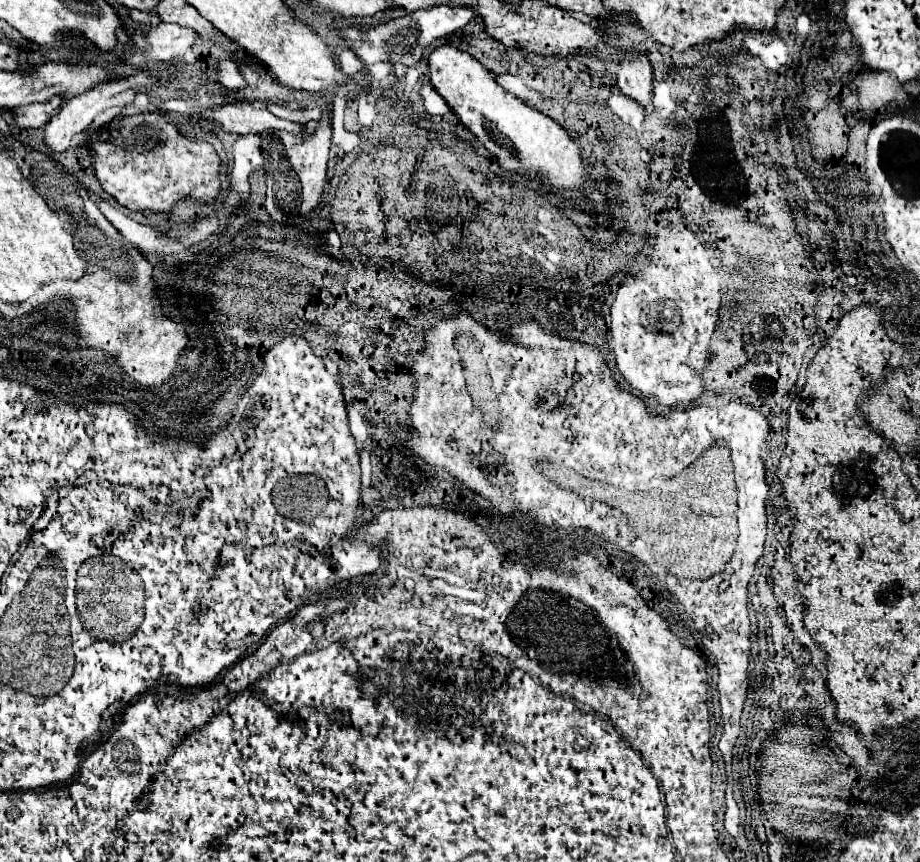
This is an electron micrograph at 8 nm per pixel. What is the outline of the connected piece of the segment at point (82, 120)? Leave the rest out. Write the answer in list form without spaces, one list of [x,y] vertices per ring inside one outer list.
[[[139,73],[139,75],[129,77],[129,79],[123,79],[123,81],[109,81],[109,83],[101,83],[101,85],[95,85],[95,87],[83,91],[81,95],[69,99],[67,105],[61,109],[61,113],[49,121],[49,125],[43,131],[43,143],[51,149],[53,155],[67,151],[71,147],[73,137],[79,135],[81,131],[85,131],[99,113],[103,113],[109,107],[125,107],[125,105],[129,105],[133,101],[133,95],[137,91],[153,89],[155,83],[157,83],[155,77],[145,75],[145,73]]]

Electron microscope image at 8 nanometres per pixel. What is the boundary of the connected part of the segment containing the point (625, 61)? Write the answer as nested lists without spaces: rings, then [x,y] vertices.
[[[619,49],[619,65],[621,73],[617,75],[617,85],[621,93],[635,99],[643,107],[649,107],[653,99],[653,69],[649,59]]]

